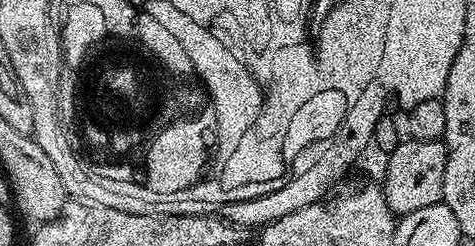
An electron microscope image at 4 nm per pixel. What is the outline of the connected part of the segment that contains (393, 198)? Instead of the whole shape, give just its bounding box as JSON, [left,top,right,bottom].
[381,137,447,217]

